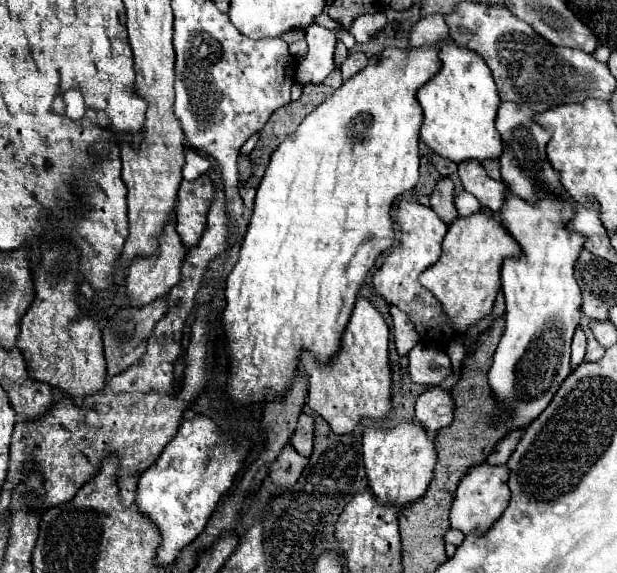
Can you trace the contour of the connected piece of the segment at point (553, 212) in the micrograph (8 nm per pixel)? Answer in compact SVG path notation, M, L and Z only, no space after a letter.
M511 193L509 207L505 207L505 211L501 211L499 215L505 229L521 245L521 257L507 259L501 267L501 283L505 295L505 329L495 349L493 365L487 373L491 391L499 405L499 413L493 421L497 421L497 425L505 427L507 431L527 429L531 421L537 419L541 411L549 405L549 401L553 399L565 377L571 373L569 369L571 337L581 321L581 293L573 277L573 265L577 261L579 251L583 249L585 237L565 229L569 215L573 215L573 211L569 211L565 203L557 203L557 199L541 199L541 203L529 205Z

